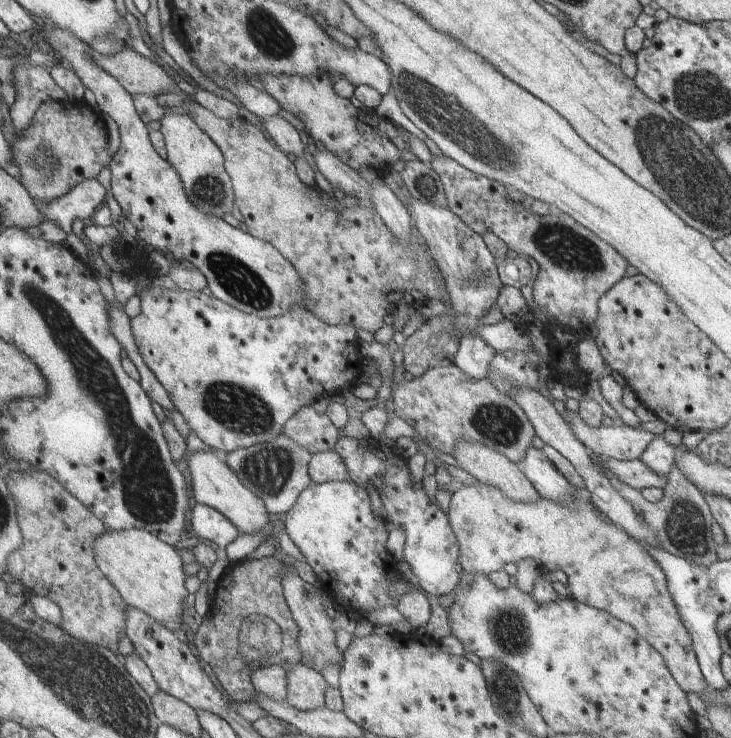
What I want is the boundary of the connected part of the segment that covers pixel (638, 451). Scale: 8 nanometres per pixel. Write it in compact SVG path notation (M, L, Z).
M568 410L568 415L563 416L564 420L569 424L570 429L576 436L576 439L587 449L596 452L604 458L615 459L618 461L632 461L640 459L650 442L655 438L650 432L644 431L636 427L630 427L625 424L619 427L606 427L601 425L597 428L588 427L578 416Z

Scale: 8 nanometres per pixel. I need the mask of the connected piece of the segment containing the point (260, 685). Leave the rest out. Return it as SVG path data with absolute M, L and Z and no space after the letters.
M280 665L256 667L252 670L251 678L256 691L276 701L287 697L287 673Z

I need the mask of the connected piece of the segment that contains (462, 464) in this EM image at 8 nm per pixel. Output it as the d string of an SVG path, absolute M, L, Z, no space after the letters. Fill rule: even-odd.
M461 439L457 442L452 456L456 460L456 465L470 473L480 483L496 486L502 490L505 495L512 501L538 501L539 493L535 490L535 486L528 481L523 474L523 470L514 461L510 461L505 454L499 454L495 449L484 447L477 441L467 441Z

